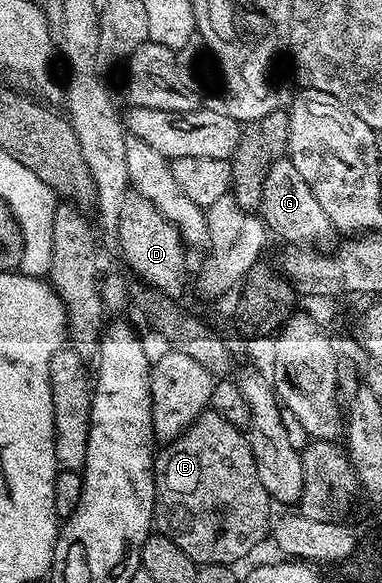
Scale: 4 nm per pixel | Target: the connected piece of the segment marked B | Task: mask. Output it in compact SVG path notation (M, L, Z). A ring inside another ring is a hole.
M208 409L201 412L177 438L170 440L164 447L167 448L164 451L162 448L155 457L154 526L157 528L158 534L169 537L169 541L173 541L173 545L177 545L177 549L182 549L183 552L189 553L189 557L197 565L204 563L235 565L238 559L245 558L266 535L268 538L269 532L273 527L273 514L271 515L273 500L271 494L265 489L265 485L261 485L261 477L257 477L257 461L253 457L253 449L249 445L246 434L240 428L229 425L229 421L225 421L225 417L221 417L215 411Z

